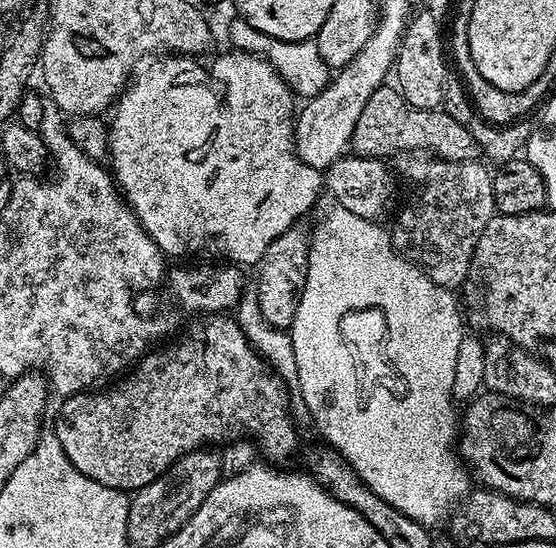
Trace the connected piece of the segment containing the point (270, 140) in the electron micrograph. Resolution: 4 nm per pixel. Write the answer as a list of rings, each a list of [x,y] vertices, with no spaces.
[[[228,51],[222,57],[217,57],[213,61],[213,65],[205,66],[200,65],[198,58],[193,55],[150,55],[142,57],[139,64],[135,69],[135,76],[126,84],[122,94],[117,98],[115,102],[115,108],[112,110],[113,121],[108,122],[109,127],[109,156],[108,160],[113,161],[111,164],[111,172],[117,182],[118,189],[121,190],[121,195],[124,197],[129,208],[132,209],[133,213],[139,219],[139,223],[147,231],[147,235],[161,248],[162,253],[168,255],[173,259],[181,259],[184,253],[197,253],[200,249],[214,249],[218,253],[218,258],[224,259],[229,263],[236,263],[238,266],[250,267],[256,266],[261,260],[263,251],[267,251],[267,247],[271,247],[271,243],[275,239],[279,239],[279,235],[283,235],[283,231],[287,231],[295,224],[298,224],[302,219],[301,216],[312,207],[317,201],[317,196],[323,193],[323,173],[322,170],[316,169],[315,167],[307,167],[307,163],[303,163],[303,159],[297,157],[297,150],[295,148],[295,105],[293,109],[293,100],[295,100],[295,94],[290,89],[288,83],[283,80],[273,69],[273,65],[270,61],[266,61],[264,57],[258,57],[256,53],[246,53],[244,51]]]

